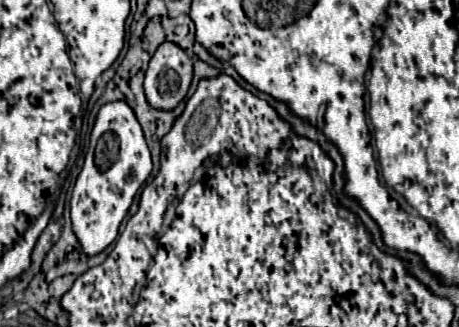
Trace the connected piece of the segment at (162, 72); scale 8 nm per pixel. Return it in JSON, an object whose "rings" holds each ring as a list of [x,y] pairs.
{"rings":[[[162,43],[150,59],[144,93],[148,103],[160,111],[172,111],[188,93],[192,83],[192,61],[174,43]]]}

